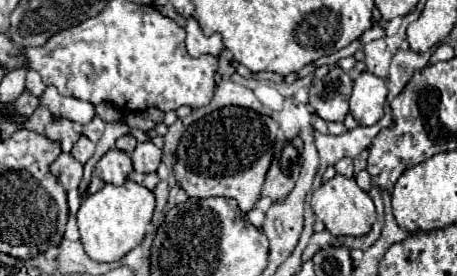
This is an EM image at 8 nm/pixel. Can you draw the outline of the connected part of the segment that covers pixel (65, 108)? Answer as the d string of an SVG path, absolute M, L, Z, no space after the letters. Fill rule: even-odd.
M46 87L44 93L38 97L40 105L44 105L52 115L56 117L64 117L76 123L90 123L94 117L94 105L88 101L80 101L74 97L64 97L58 93L56 87Z

